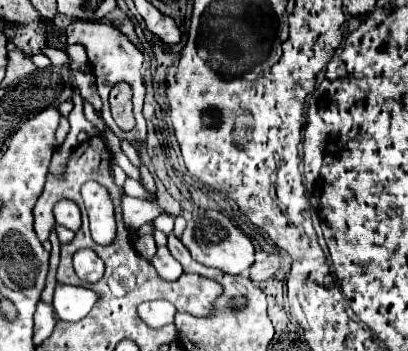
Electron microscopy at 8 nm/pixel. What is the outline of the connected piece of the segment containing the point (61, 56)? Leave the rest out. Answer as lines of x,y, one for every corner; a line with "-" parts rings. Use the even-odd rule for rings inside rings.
46,44
41,52
51,60
52,65
55,67
69,63
69,58
66,52
60,49
58,50
56,47

